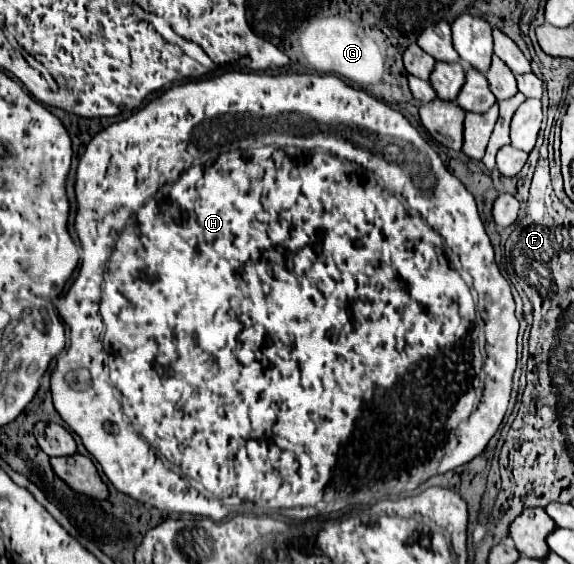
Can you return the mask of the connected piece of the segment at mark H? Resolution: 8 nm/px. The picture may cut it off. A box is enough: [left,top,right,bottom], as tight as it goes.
[51,71,519,521]

